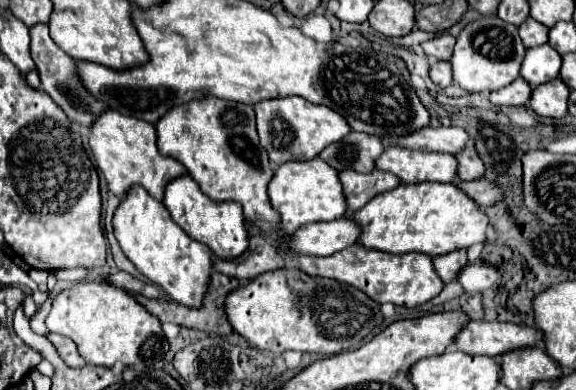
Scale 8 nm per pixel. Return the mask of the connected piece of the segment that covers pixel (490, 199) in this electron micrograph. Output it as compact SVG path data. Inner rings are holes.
M484 178L478 182L460 182L458 186L480 206L494 206L496 202L504 200L504 190L498 184L492 184Z

